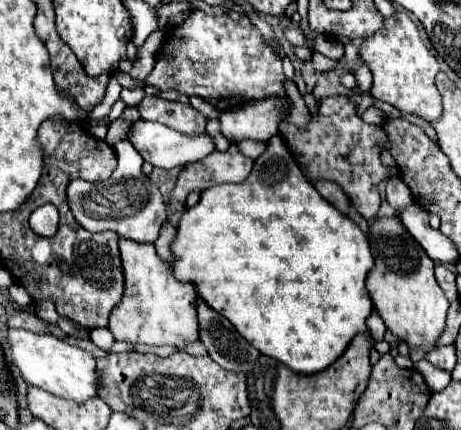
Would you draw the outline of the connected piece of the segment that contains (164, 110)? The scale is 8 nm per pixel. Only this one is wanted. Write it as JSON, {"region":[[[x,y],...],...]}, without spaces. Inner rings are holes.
{"region":[[[144,96],[138,104],[138,112],[142,120],[162,122],[190,136],[202,134],[202,130],[206,128],[206,118],[196,108],[182,102],[170,102],[158,96]]]}

